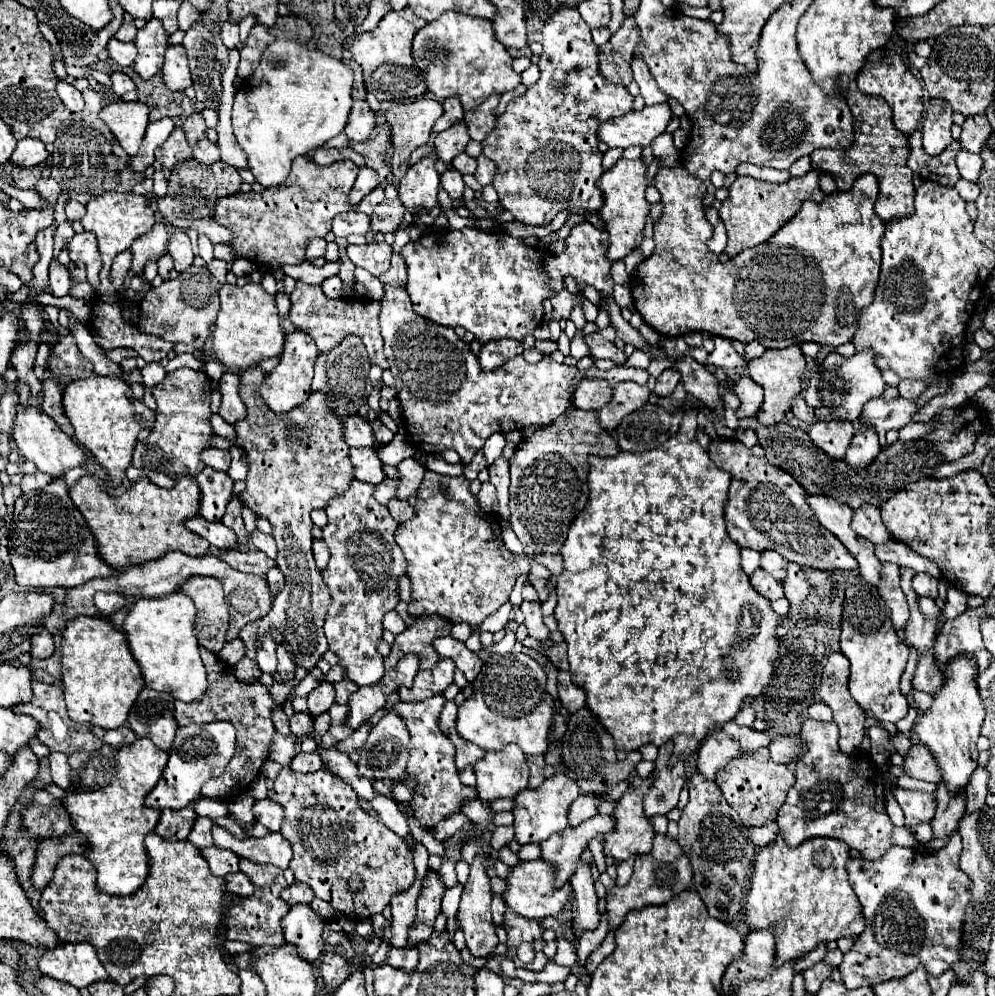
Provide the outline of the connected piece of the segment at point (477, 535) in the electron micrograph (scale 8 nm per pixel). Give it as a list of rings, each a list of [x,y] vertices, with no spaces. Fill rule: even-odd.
[[[426,470],[418,490],[416,516],[398,526],[396,544],[408,560],[408,576],[412,580],[410,614],[414,618],[440,614],[452,624],[466,622],[474,630],[508,600],[518,576],[530,574],[532,562],[546,566],[552,576],[564,572],[562,554],[520,554],[514,556],[514,560],[506,560],[502,554],[500,520],[496,514],[488,514],[480,508],[478,498],[470,492],[470,480],[432,470]]]

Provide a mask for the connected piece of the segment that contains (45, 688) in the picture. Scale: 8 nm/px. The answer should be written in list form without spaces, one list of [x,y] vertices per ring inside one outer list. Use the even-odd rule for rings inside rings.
[[[34,682],[34,698],[26,704],[18,704],[14,706],[14,714],[26,714],[38,720],[38,724],[42,726],[38,740],[42,744],[46,744],[50,748],[50,752],[64,752],[66,756],[72,756],[74,752],[88,752],[88,750],[98,750],[104,746],[104,742],[100,738],[96,738],[90,732],[90,724],[76,724],[74,720],[70,720],[68,710],[66,710],[66,702],[64,702],[64,690],[56,684],[44,684],[44,682]]]

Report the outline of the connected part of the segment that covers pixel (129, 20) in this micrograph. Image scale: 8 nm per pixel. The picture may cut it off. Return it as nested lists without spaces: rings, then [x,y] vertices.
[[[126,14],[126,16],[124,16],[124,24],[120,26],[120,30],[116,32],[114,38],[122,40],[122,42],[130,42],[130,40],[134,40],[134,34],[136,34],[136,32],[138,32],[138,30],[136,30],[134,18],[132,18],[130,14]]]

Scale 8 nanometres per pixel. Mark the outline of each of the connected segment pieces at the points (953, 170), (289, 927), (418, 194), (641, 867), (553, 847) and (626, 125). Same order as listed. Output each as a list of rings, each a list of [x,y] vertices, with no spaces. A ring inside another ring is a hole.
[[[914,130],[908,136],[908,148],[910,148],[908,166],[922,180],[932,180],[932,182],[938,182],[942,186],[954,186],[962,178],[958,174],[958,166],[954,164],[954,158],[956,158],[958,150],[962,148],[958,140],[952,140],[952,144],[942,154],[930,156],[922,148],[920,130]]]
[[[292,906],[290,912],[282,918],[282,928],[288,944],[296,944],[300,956],[316,962],[324,954],[322,930],[326,920],[314,912],[310,906]]]
[[[432,150],[428,156],[420,158],[416,164],[412,164],[412,166],[408,168],[406,176],[404,176],[404,178],[400,180],[400,184],[398,184],[398,198],[402,200],[402,204],[406,206],[406,210],[408,210],[408,212],[412,212],[412,214],[418,214],[418,212],[420,212],[420,208],[430,210],[430,208],[434,208],[434,206],[436,206],[436,202],[438,202],[440,174],[438,174],[438,172],[436,172],[436,168],[434,168],[436,160],[440,160],[440,158],[438,158],[436,150]]]
[[[656,834],[652,852],[650,854],[640,854],[636,858],[634,874],[632,874],[630,882],[622,888],[616,886],[612,892],[608,892],[606,910],[608,910],[610,926],[618,928],[624,922],[624,918],[630,910],[640,910],[644,906],[666,904],[668,900],[672,900],[672,896],[680,894],[684,890],[690,890],[692,888],[692,878],[694,878],[694,870],[690,866],[688,856],[678,846],[678,840],[668,838],[668,834]]]
[[[598,814],[594,818],[584,820],[576,828],[570,826],[558,834],[552,834],[546,842],[540,842],[542,858],[558,864],[556,886],[562,886],[566,882],[566,878],[572,876],[588,842],[598,834],[602,834],[602,836],[608,834],[610,830],[614,830],[614,818]]]
[[[656,104],[646,106],[644,110],[634,110],[626,116],[604,122],[598,128],[598,138],[610,148],[628,148],[628,146],[648,146],[656,136],[666,132],[666,126],[672,118],[670,106]]]

